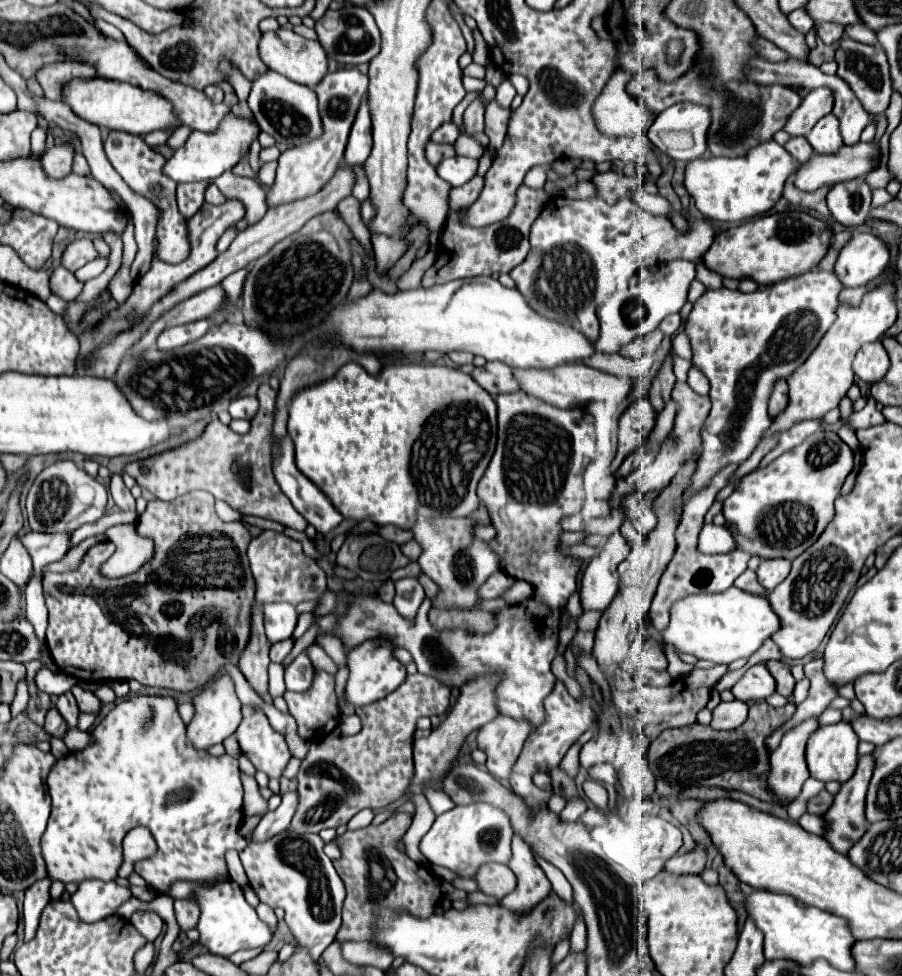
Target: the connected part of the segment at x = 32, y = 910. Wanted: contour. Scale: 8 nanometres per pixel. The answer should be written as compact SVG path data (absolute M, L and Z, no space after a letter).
M45 878L45 880L39 880L33 888L25 890L25 912L23 912L25 942L35 936L35 930L37 930L37 924L39 924L39 916L41 916L41 908L45 908L51 902L49 886L51 886L51 880Z

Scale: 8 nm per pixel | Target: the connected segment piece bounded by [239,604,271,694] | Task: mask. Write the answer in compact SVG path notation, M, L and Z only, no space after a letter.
M255 604L253 608L253 632L249 644L239 660L239 670L245 674L253 690L259 694L267 692L267 666L269 666L269 648L271 642L263 630L263 608Z

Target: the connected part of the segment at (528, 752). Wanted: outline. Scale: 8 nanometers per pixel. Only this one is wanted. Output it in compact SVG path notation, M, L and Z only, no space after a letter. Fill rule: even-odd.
M586 676L586 695L581 701L575 700L569 692L567 692L567 686L557 680L557 684L553 686L553 692L545 698L545 724L541 724L541 728L537 728L537 732L531 732L529 738L525 740L523 744L523 750L521 750L521 756L517 758L515 766L513 766L513 772L509 776L509 782L511 782L511 788L521 794L529 806L533 804L541 804L545 800L549 800L549 792L543 792L539 790L535 784L533 784L533 774L537 772L549 772L549 768L557 768L561 758L565 756L565 752L569 750L569 746L577 740L577 736L581 736L587 728L593 726L593 702L595 702L595 692L601 696L603 701L603 694L600 687L591 679L590 676Z

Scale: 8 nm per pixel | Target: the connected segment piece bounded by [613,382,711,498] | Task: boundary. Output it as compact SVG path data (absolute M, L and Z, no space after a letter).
M675 384L673 392L671 392L673 400L679 402L679 412L677 412L677 418L675 418L675 426L671 428L669 436L663 440L655 460L651 466L645 466L645 468L637 468L635 472L631 472L627 478L621 478L617 480L617 486L613 490L613 498L617 496L625 496L625 494L633 494L633 492L649 492L649 490L655 490L655 488L663 488L663 484L667 486L667 480L671 480L675 476L675 472L681 470L681 466L685 464L685 460L689 460L701 446L701 428L703 428L703 422L711 410L711 402L707 396L699 396L695 394L689 384Z

